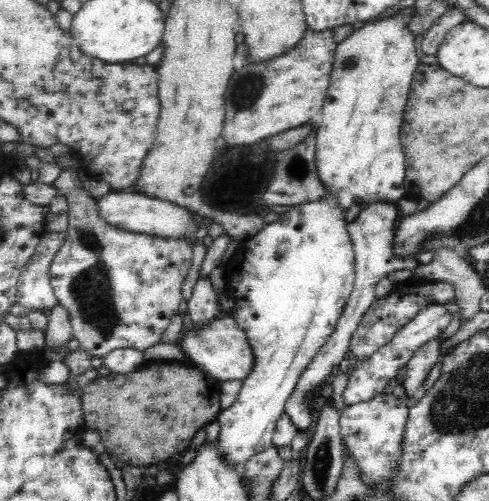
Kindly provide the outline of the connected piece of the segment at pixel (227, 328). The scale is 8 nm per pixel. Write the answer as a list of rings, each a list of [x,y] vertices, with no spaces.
[[[221,314],[210,320],[209,323],[194,325],[186,332],[181,332],[178,346],[187,358],[190,358],[193,366],[200,371],[208,372],[216,380],[246,380],[253,367],[253,352],[248,342],[246,333],[238,326],[231,315]]]

